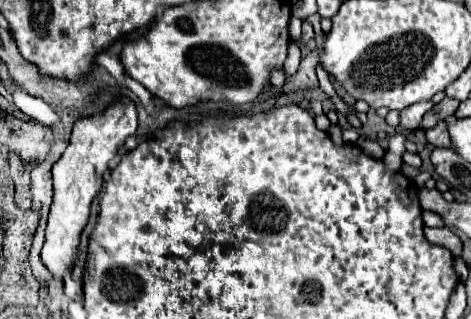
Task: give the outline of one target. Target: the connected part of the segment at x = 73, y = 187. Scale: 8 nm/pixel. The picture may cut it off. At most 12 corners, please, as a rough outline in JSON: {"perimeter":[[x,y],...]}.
{"perimeter":[[124,98],[74,124],[52,166],[42,264],[64,280],[90,204],[138,128]]}

